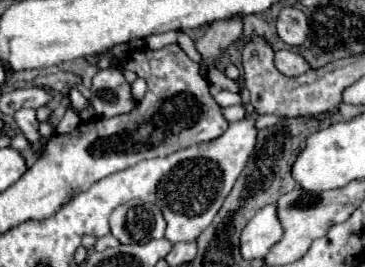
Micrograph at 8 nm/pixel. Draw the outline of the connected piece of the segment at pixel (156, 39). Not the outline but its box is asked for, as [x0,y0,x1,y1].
[145,32,177,50]

